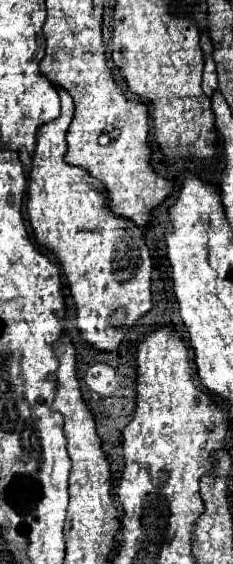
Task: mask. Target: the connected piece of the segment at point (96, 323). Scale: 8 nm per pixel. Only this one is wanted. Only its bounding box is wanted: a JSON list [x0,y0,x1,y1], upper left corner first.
[26,89,152,353]

